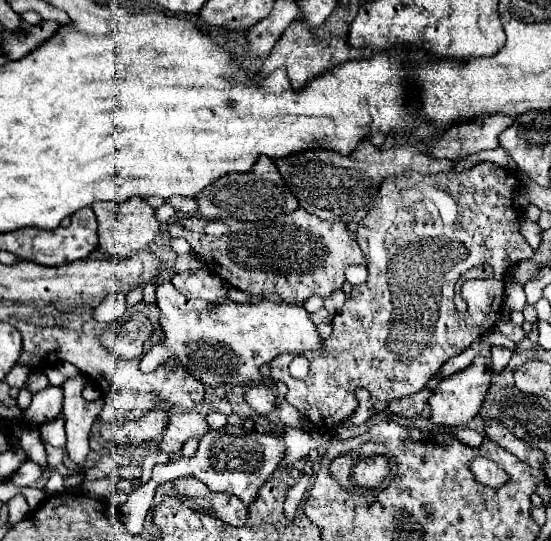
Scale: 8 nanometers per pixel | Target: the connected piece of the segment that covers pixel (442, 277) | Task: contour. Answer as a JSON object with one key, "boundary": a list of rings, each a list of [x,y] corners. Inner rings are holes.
{"boundary":[[[478,162],[470,168],[470,172],[404,172],[400,176],[384,178],[374,206],[360,220],[356,230],[356,242],[364,252],[370,276],[364,284],[352,288],[352,294],[346,298],[342,310],[334,316],[334,332],[330,338],[326,338],[324,352],[304,352],[304,356],[310,360],[310,374],[306,380],[294,380],[288,374],[288,364],[292,362],[294,354],[280,354],[272,360],[270,376],[286,382],[286,400],[296,406],[300,414],[316,428],[330,430],[354,414],[358,406],[354,398],[356,386],[368,388],[376,410],[384,410],[388,402],[420,392],[426,382],[444,366],[444,362],[462,354],[474,340],[484,336],[496,324],[496,320],[474,322],[474,318],[468,318],[468,314],[458,312],[454,306],[454,284],[460,274],[470,270],[474,264],[486,262],[496,268],[496,272],[506,272],[510,264],[534,254],[530,244],[518,232],[518,212],[512,204],[512,196],[516,192],[516,174],[492,162]]]}

